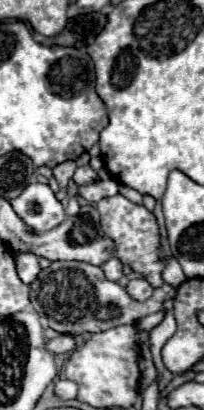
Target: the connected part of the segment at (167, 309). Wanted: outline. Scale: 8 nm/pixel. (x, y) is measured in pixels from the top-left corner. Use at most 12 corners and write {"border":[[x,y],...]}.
{"border":[[172,299],[164,301],[162,323],[150,331],[150,349],[158,375],[164,365],[160,349],[176,333]]}

